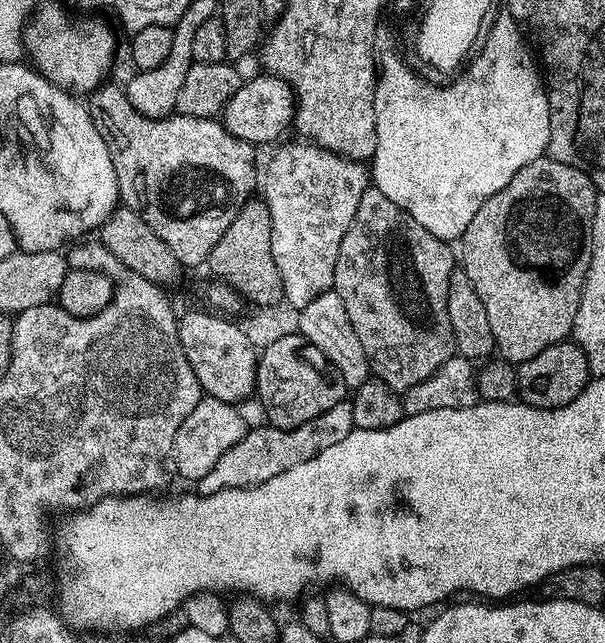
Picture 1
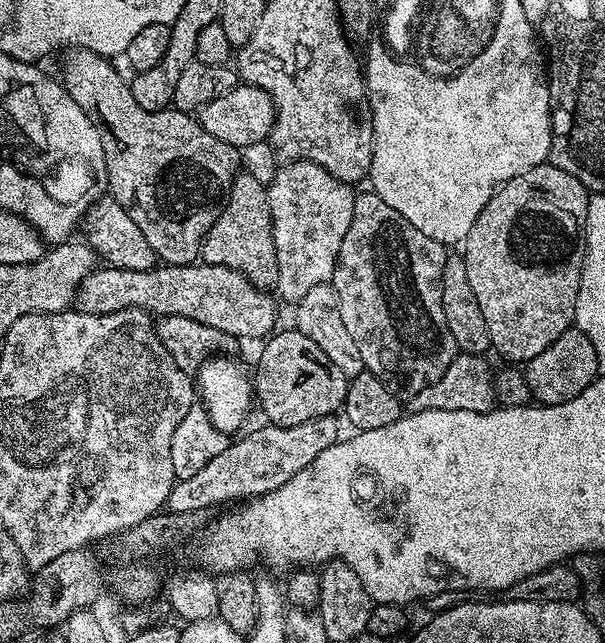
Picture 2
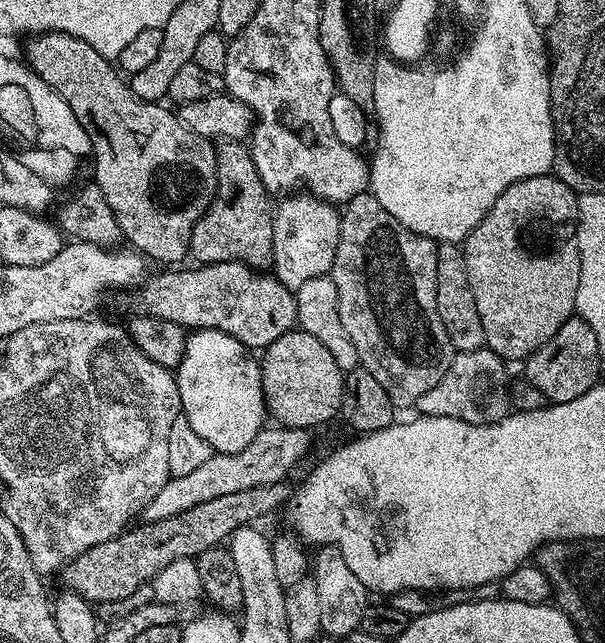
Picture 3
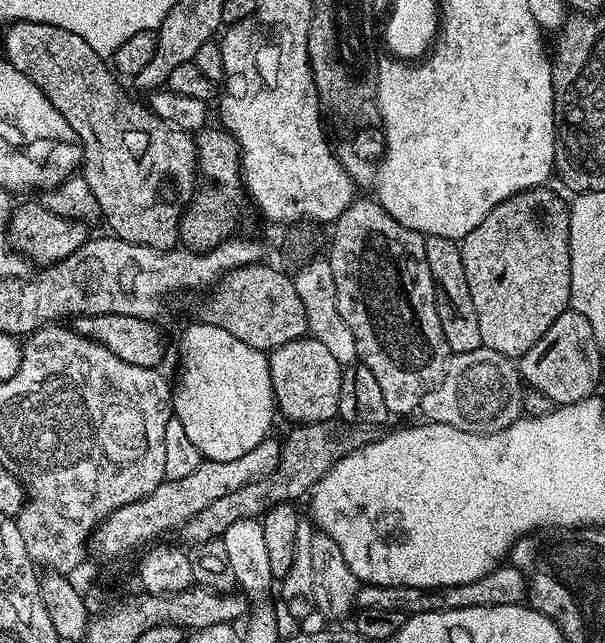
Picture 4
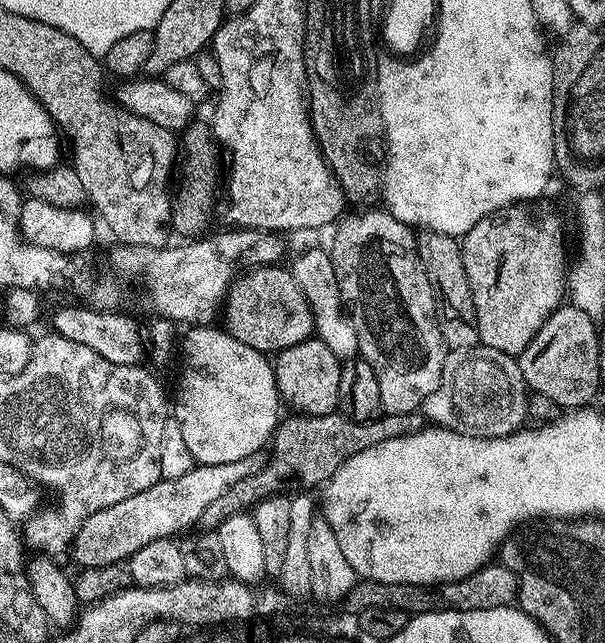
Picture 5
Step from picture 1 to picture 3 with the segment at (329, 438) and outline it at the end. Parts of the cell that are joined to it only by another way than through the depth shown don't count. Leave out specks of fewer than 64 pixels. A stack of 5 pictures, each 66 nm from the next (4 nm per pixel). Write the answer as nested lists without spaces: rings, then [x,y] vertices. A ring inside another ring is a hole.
[[[265,426],[254,438],[254,442],[246,446],[246,450],[238,450],[234,454],[225,452],[213,454],[206,462],[202,462],[202,466],[197,466],[192,473],[169,478],[166,486],[162,486],[162,490],[158,490],[158,494],[154,494],[154,498],[144,507],[143,519],[149,521],[174,518],[174,514],[182,514],[186,510],[191,510],[194,506],[198,506],[198,502],[210,502],[210,498],[222,498],[222,494],[238,494],[238,490],[250,490],[254,486],[266,486],[287,481],[288,471],[307,454],[308,447],[312,444],[312,436],[313,433],[306,428]]]

